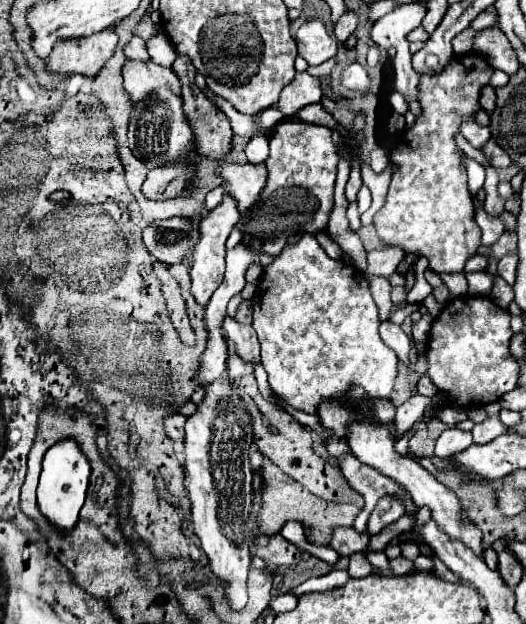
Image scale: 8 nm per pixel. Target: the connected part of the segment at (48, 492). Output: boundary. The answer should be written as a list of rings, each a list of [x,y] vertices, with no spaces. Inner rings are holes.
[[[62,440],[46,452],[42,462],[40,484],[38,484],[38,510],[62,534],[70,532],[78,522],[78,514],[86,498],[88,476],[90,476],[88,460],[84,458],[84,454],[80,452],[74,440]]]

